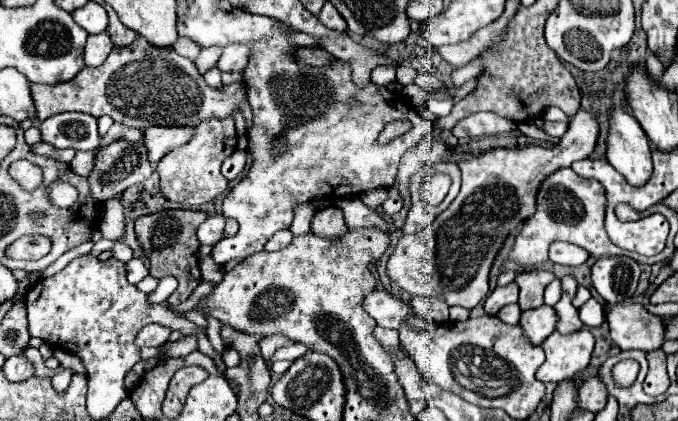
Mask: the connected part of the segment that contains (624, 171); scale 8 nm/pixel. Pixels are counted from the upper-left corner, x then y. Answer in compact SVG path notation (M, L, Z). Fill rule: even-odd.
M620 108L614 110L608 136L608 162L634 188L648 184L652 176L652 148L638 120Z

